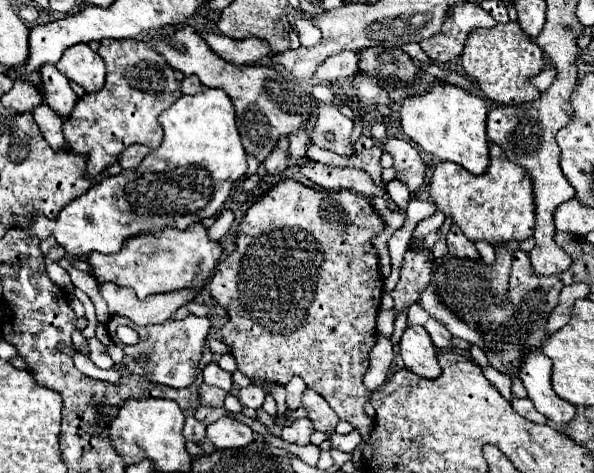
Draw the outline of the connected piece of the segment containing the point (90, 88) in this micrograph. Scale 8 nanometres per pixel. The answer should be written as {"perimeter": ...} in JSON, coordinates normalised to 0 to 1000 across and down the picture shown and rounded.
{"perimeter":[[[128,93],[108,106],[94,144],[121,173],[135,178],[145,195],[162,195],[175,182],[178,140],[175,127],[152,106],[148,93]]]}

